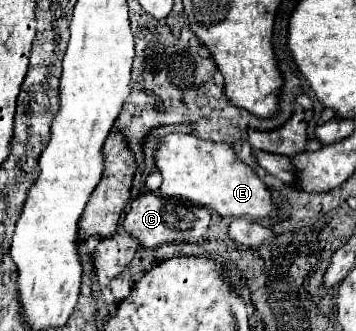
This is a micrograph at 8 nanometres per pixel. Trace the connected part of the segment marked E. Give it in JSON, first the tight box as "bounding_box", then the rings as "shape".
{"bounding_box":[155,134,281,220],"shape":[[[167,134],[155,150],[155,166],[163,176],[163,184],[159,188],[163,196],[185,198],[229,218],[277,220],[281,216],[269,186],[253,172],[251,166],[241,162],[225,142],[211,142],[189,134]]]}

